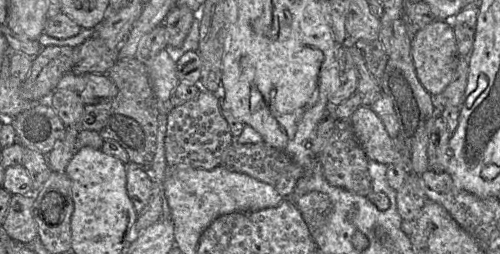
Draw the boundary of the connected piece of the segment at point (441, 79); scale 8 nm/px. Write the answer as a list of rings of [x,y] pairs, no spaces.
[[[435,20],[419,30],[411,38],[411,57],[414,62],[416,74],[431,94],[441,93],[451,81],[459,63],[459,53],[452,26],[443,20]]]

